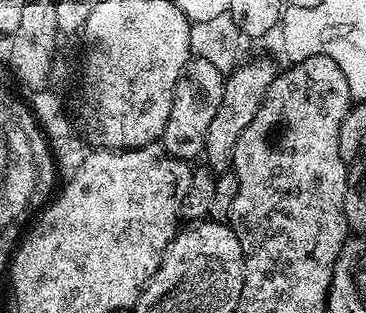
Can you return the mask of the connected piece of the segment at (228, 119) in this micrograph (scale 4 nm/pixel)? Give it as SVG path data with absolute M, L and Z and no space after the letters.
M252 59L235 68L232 74L224 80L224 92L222 93L222 105L218 105L218 113L210 120L210 129L206 133L206 145L202 156L203 162L213 173L232 170L232 158L234 157L234 145L238 145L238 137L242 137L242 129L254 121L254 113L264 100L264 94L268 92L268 86L275 81L278 67L275 67L268 59Z

